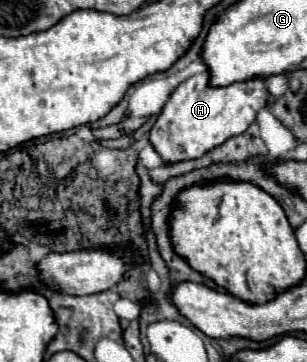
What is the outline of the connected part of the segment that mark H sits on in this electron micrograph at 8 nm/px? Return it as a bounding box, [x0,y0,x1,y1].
[151,71,267,163]

